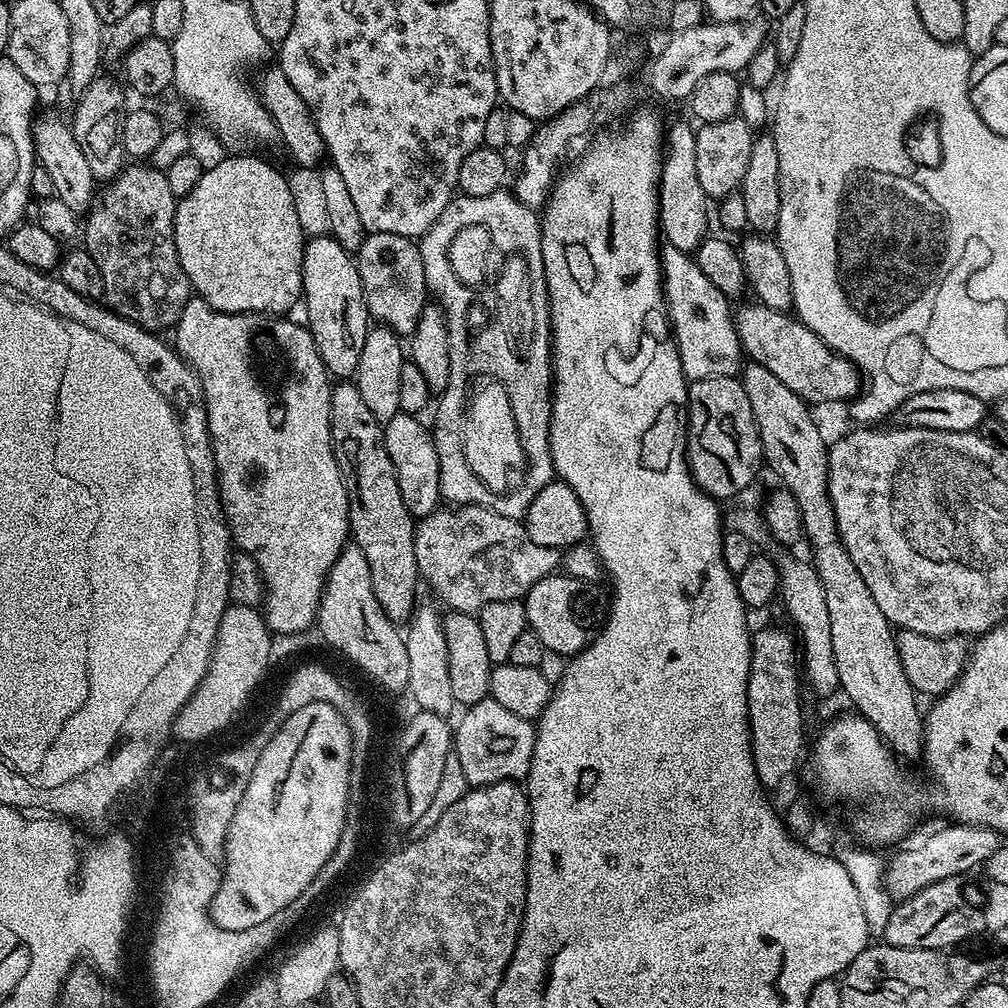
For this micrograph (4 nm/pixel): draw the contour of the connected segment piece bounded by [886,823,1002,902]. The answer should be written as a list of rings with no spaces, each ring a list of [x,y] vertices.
[[[957,823],[956,828],[940,828],[933,836],[928,836],[917,848],[901,847],[886,872],[886,887],[889,897],[899,902],[926,890],[934,882],[942,882],[951,876],[963,877],[963,872],[987,863],[1002,843],[1001,833],[981,824]]]

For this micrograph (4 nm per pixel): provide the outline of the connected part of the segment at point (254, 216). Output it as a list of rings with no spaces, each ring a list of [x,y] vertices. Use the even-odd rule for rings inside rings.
[[[228,156],[216,165],[205,167],[202,178],[198,178],[198,186],[190,190],[190,194],[179,197],[176,202],[176,217],[174,218],[174,242],[178,250],[178,258],[182,262],[182,270],[186,270],[186,278],[192,283],[192,291],[199,299],[206,301],[211,308],[219,312],[246,312],[275,316],[284,314],[287,308],[297,307],[304,291],[302,282],[302,266],[304,265],[304,245],[306,235],[300,225],[300,212],[296,209],[296,200],[292,197],[293,185],[289,177],[279,172],[272,164],[259,160],[256,156]]]

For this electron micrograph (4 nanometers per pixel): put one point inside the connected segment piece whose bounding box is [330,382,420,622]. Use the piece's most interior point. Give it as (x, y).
(379, 523)

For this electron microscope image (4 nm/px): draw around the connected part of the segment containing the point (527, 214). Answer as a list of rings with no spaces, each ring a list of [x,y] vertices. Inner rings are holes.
[[[501,190],[494,194],[486,194],[482,198],[457,195],[442,214],[430,226],[430,230],[419,237],[420,253],[422,254],[422,266],[426,270],[426,282],[428,286],[434,286],[431,295],[437,301],[444,296],[444,286],[450,282],[458,282],[452,266],[450,266],[450,249],[452,242],[466,230],[474,230],[479,237],[486,242],[490,249],[493,261],[504,262],[509,259],[508,252],[517,252],[517,257],[522,258],[526,254],[531,255],[531,263],[535,264],[536,271],[543,271],[540,254],[542,244],[540,242],[540,221],[533,209],[527,208],[520,199],[508,190]]]

